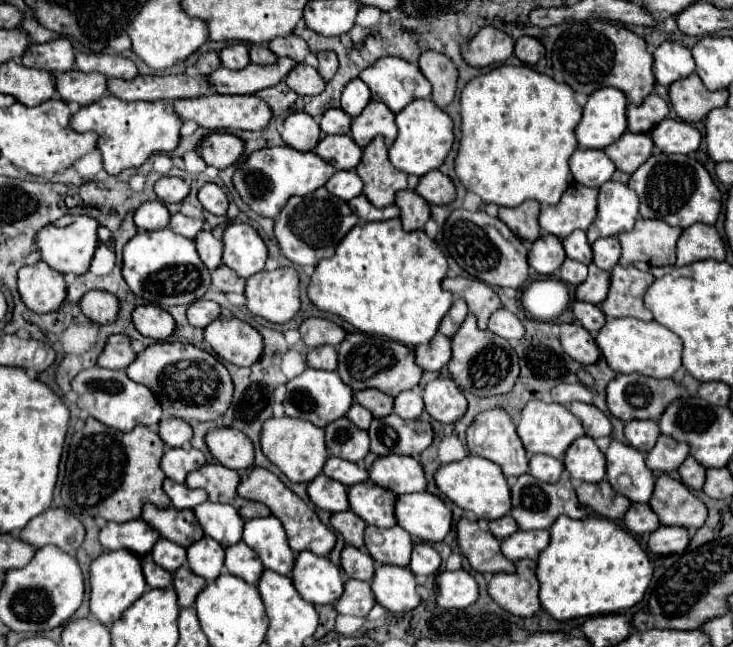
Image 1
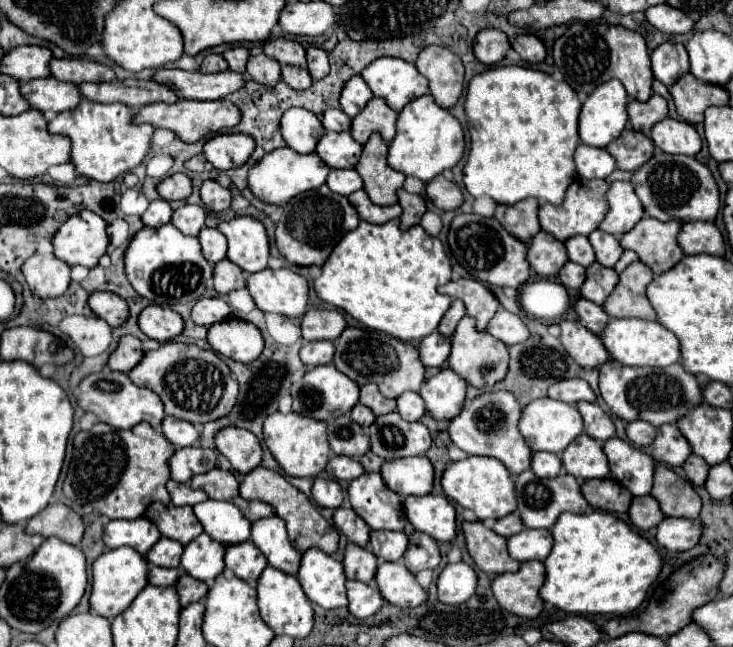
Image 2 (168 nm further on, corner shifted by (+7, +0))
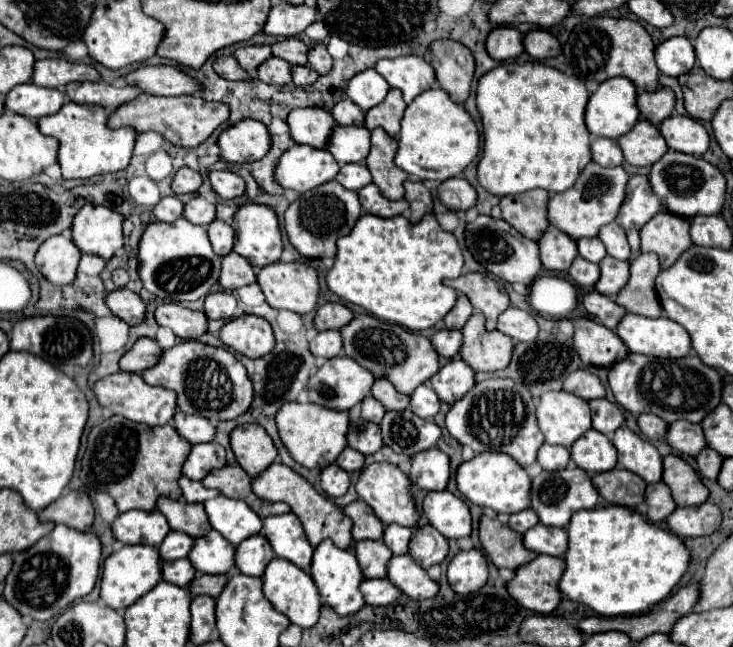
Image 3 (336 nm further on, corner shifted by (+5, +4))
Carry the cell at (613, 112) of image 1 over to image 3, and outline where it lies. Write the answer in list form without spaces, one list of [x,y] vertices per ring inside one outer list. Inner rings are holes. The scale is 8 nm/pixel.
[[[612,77],[600,83],[586,107],[586,127],[596,137],[618,139],[640,119],[636,87],[626,77]]]

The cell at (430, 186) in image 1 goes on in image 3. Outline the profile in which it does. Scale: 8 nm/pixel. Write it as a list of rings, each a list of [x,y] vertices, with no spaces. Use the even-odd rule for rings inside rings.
[[[452,177],[452,179],[448,179],[448,181],[438,185],[438,199],[448,209],[468,211],[470,207],[476,205],[478,193],[476,193],[476,189],[466,179]]]

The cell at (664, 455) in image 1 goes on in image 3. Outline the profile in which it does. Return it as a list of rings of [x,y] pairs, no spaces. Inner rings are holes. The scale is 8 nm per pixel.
[[[688,421],[672,423],[668,429],[668,435],[666,435],[666,441],[672,445],[672,449],[676,453],[682,453],[688,457],[696,457],[706,447],[702,427],[688,423]]]

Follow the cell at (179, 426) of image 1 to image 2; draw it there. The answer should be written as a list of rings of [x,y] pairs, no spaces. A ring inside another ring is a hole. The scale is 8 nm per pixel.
[[[164,417],[162,433],[176,449],[190,447],[200,439],[200,431],[196,425],[182,421],[182,419],[176,419],[176,417]]]

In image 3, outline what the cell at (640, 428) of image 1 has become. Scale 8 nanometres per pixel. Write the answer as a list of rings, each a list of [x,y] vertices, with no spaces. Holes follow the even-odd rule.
[[[652,413],[640,415],[638,427],[640,427],[642,435],[646,435],[650,441],[662,441],[668,431],[668,423],[664,423],[664,419],[660,419],[658,415],[652,415]]]

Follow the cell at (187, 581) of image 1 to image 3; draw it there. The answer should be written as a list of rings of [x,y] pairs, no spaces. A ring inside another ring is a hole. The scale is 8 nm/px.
[[[196,575],[196,579],[190,583],[192,595],[212,595],[218,597],[220,591],[226,587],[228,577],[226,575]]]

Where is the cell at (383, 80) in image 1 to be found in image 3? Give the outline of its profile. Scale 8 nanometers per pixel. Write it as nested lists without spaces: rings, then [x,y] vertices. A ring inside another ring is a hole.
[[[404,55],[396,59],[384,59],[376,63],[376,71],[388,79],[390,87],[404,93],[404,101],[412,103],[416,95],[430,89],[436,83],[436,73],[430,63],[420,55]]]

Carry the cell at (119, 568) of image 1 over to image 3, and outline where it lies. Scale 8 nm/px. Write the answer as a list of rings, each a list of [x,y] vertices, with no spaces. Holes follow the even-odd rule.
[[[124,545],[120,551],[114,551],[104,561],[100,599],[114,611],[122,613],[132,603],[136,603],[142,595],[146,595],[160,579],[162,579],[162,569],[160,569],[160,555],[158,555],[156,547],[152,547],[152,545]]]

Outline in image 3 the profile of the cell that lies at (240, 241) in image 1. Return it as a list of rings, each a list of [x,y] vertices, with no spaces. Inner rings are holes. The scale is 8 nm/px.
[[[242,205],[232,223],[236,231],[234,251],[244,255],[254,267],[276,263],[282,255],[282,233],[278,215],[270,205]]]

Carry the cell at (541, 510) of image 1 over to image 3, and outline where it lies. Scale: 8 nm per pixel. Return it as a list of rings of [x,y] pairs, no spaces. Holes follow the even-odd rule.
[[[580,467],[564,469],[562,473],[542,471],[538,477],[532,479],[532,509],[538,513],[544,525],[568,527],[572,513],[576,513],[578,509],[592,509],[596,503],[598,503],[598,491],[592,485],[588,473],[582,471]]]

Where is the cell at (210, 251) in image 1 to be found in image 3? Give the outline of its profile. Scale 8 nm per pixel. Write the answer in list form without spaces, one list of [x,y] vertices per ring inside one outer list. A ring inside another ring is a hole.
[[[212,221],[208,225],[208,237],[210,237],[210,243],[212,243],[212,249],[216,251],[216,255],[224,257],[232,251],[232,245],[234,245],[234,229],[232,225],[224,223],[224,221]]]

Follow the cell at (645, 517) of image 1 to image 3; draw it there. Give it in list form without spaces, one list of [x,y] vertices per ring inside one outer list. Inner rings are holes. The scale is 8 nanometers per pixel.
[[[664,481],[648,485],[646,503],[648,503],[648,519],[652,523],[664,521],[676,509],[676,503],[674,503],[674,499],[670,495],[670,489],[668,489],[668,485]]]

